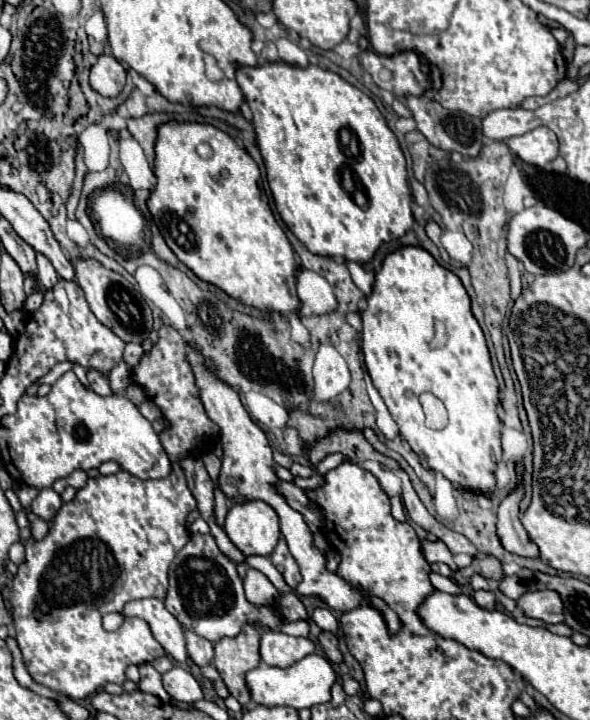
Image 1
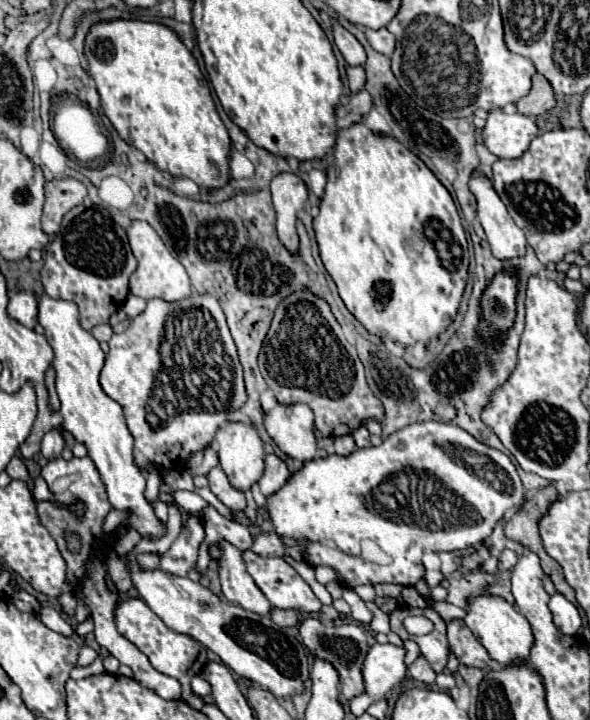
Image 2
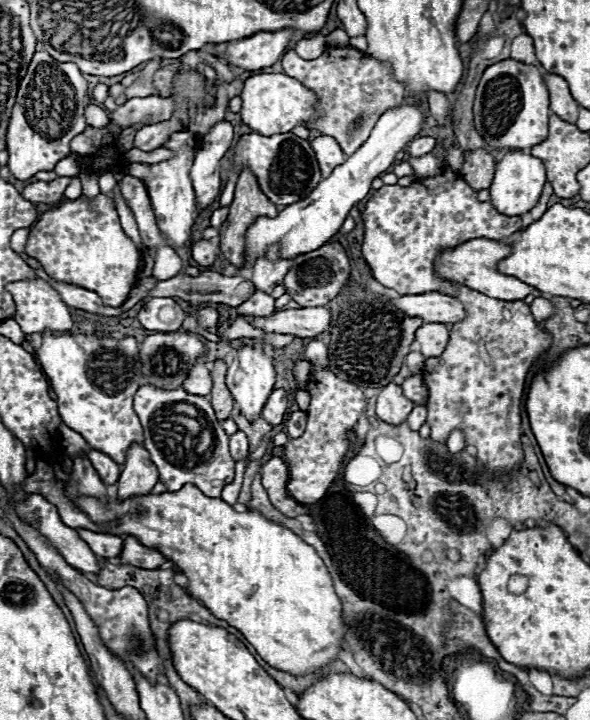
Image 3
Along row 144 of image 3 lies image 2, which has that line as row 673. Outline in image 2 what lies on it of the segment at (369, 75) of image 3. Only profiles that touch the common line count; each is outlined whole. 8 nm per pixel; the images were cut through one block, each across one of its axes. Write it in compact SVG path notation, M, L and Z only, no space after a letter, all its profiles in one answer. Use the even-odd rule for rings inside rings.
M308 618L304 622L300 622L300 636L306 644L306 648L328 660L340 674L340 680L342 680L342 696L344 698L354 698L356 694L362 692L364 688L364 680L362 680L362 660L368 652L368 642L366 642L366 632L362 626L354 624L354 622L346 622L346 624L322 624L314 618Z

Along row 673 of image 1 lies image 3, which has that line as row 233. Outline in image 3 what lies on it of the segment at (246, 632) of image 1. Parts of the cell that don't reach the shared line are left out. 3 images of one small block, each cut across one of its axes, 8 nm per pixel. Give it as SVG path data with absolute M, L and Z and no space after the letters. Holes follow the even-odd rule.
M244 170L238 178L238 184L236 184L236 190L234 190L234 200L230 204L230 214L228 218L224 220L224 224L220 226L220 252L224 256L224 260L228 260L232 266L236 268L242 268L242 266L248 266L246 262L246 232L248 228L256 222L256 218L260 216L266 216L266 218L274 218L278 214L276 206L260 192L258 188L258 182L256 178L252 176L250 170Z

